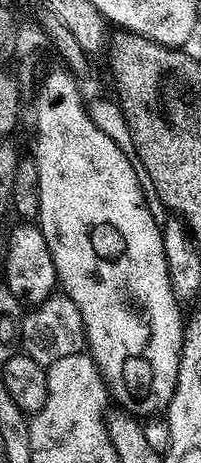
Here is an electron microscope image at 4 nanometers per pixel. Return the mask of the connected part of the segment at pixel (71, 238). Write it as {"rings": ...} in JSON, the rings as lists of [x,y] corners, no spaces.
{"rings":[[[70,73],[51,74],[47,83],[39,92],[39,100],[35,104],[35,110],[39,115],[35,118],[35,134],[39,139],[35,142],[33,159],[40,180],[40,210],[37,217],[39,231],[45,236],[45,244],[49,244],[49,252],[53,256],[53,268],[58,285],[62,293],[77,306],[77,312],[81,314],[83,321],[83,336],[85,339],[86,353],[90,354],[95,367],[107,386],[108,395],[113,399],[116,407],[122,408],[132,416],[144,416],[143,414],[162,415],[171,405],[171,398],[175,395],[175,385],[179,375],[179,355],[183,353],[183,332],[185,329],[185,314],[179,311],[180,299],[175,297],[175,292],[169,280],[169,268],[165,264],[165,248],[163,247],[163,231],[160,223],[150,214],[146,206],[145,196],[142,194],[141,184],[137,180],[136,163],[127,158],[125,153],[113,142],[109,136],[97,128],[88,115],[85,107],[85,99],[79,95],[79,86]]]}

